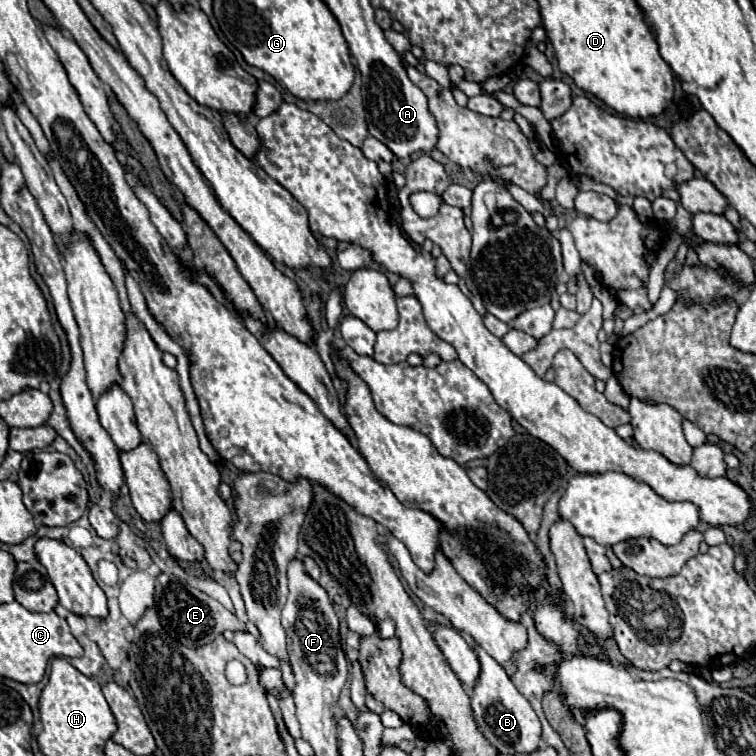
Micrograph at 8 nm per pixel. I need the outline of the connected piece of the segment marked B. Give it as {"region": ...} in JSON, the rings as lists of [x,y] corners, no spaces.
{"region":[[[476,647],[476,655],[480,659],[482,673],[476,689],[472,689],[470,699],[476,723],[480,725],[484,737],[498,749],[500,755],[516,755],[516,753],[528,755],[532,751],[538,751],[542,743],[542,725],[534,709],[524,699],[524,695],[514,687],[508,673],[496,659],[492,659],[482,647]]]}

